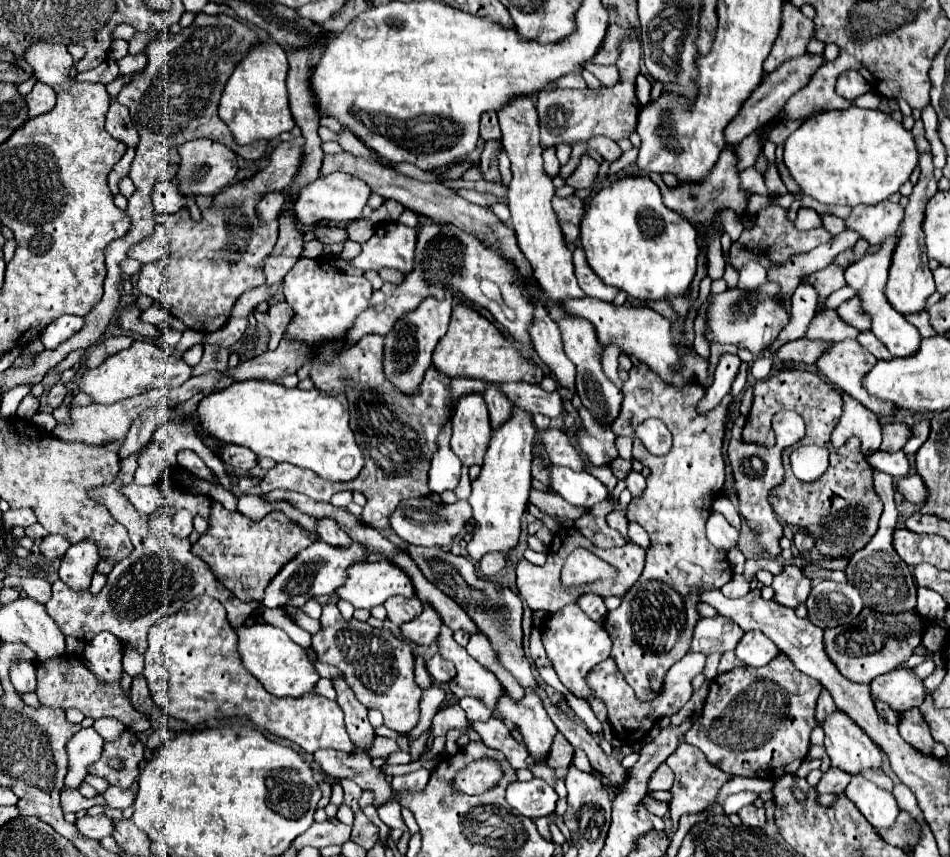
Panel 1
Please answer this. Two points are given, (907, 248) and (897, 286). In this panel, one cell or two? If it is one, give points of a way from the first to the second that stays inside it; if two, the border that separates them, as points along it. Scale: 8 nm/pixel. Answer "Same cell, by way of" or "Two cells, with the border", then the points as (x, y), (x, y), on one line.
Same cell, by way of (905, 267)

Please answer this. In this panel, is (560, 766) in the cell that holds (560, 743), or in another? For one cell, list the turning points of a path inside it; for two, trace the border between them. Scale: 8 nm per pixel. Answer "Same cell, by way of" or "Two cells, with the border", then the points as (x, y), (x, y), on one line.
Same cell, by way of (564, 755)

